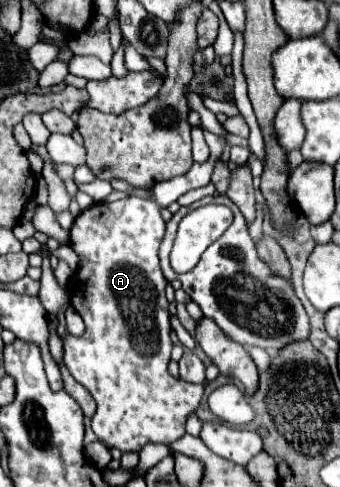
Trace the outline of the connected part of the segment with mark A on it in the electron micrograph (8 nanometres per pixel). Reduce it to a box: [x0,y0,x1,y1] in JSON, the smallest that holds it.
[62,130,224,452]

